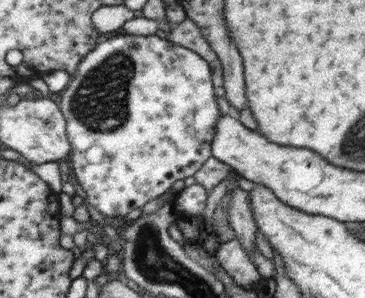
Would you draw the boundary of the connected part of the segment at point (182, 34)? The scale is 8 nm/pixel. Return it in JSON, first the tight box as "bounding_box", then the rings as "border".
{"bounding_box":[167,16,225,99],"border":[[[188,16],[181,23],[172,26],[168,33],[167,40],[171,40],[174,44],[181,45],[182,48],[194,50],[199,54],[210,67],[212,73],[212,81],[214,84],[215,97],[225,99],[223,70],[219,57],[216,52],[209,47],[207,39],[203,37],[201,29],[197,27],[193,20]]]}

